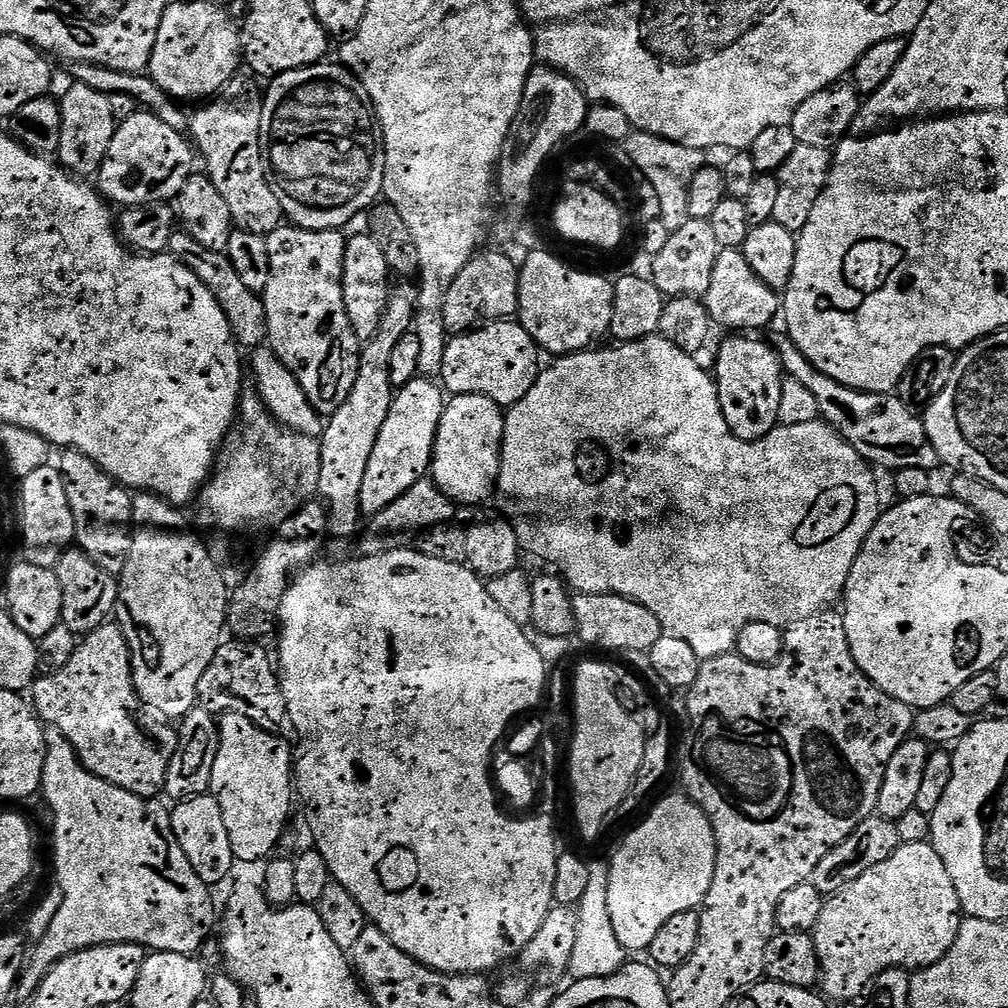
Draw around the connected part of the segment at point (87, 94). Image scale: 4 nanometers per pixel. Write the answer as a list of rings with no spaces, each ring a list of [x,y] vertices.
[[[73,83],[72,89],[65,94],[64,100],[59,101],[60,113],[62,114],[62,138],[60,139],[60,151],[58,160],[67,171],[80,178],[92,178],[97,175],[106,158],[106,150],[110,150],[110,142],[116,133],[118,123],[114,110],[110,110],[108,101],[109,93],[90,90],[90,86],[85,84]]]

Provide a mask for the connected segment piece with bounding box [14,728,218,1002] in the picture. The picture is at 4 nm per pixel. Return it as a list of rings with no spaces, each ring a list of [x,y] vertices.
[[[48,728],[44,734],[44,769],[42,770],[40,787],[42,789],[42,797],[44,796],[49,810],[52,811],[52,852],[56,855],[56,878],[54,878],[54,884],[62,890],[62,906],[58,907],[58,912],[54,916],[54,920],[50,922],[46,934],[43,934],[40,940],[35,941],[34,948],[36,949],[33,952],[31,949],[30,959],[27,961],[24,971],[21,972],[19,980],[16,981],[14,989],[15,999],[17,1001],[19,999],[24,1000],[24,1002],[31,1001],[38,990],[38,986],[44,981],[44,975],[59,960],[94,946],[102,946],[103,944],[140,944],[145,950],[151,950],[152,952],[169,952],[170,954],[195,957],[197,955],[196,951],[207,942],[208,935],[211,932],[213,935],[214,929],[217,927],[218,908],[217,905],[216,908],[212,905],[212,896],[208,893],[211,892],[209,885],[201,882],[198,874],[194,874],[190,862],[186,862],[186,854],[182,854],[182,846],[178,846],[178,838],[174,838],[171,811],[167,807],[164,809],[159,804],[161,802],[159,799],[135,796],[118,786],[114,786],[110,782],[106,782],[102,778],[98,778],[93,772],[87,772],[66,737],[57,731],[56,728]]]

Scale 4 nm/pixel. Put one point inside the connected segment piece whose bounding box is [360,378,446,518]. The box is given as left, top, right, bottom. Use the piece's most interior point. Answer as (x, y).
(403, 454)

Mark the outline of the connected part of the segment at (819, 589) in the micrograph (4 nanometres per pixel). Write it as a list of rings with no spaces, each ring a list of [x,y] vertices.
[[[657,334],[647,336],[645,340],[635,340],[632,344],[621,343],[616,348],[604,348],[601,352],[597,350],[585,350],[583,352],[574,352],[570,356],[561,356],[555,362],[543,369],[540,377],[534,382],[534,386],[530,386],[530,394],[526,394],[526,398],[522,398],[522,402],[512,405],[507,409],[504,418],[504,445],[502,446],[502,454],[500,455],[500,482],[498,485],[499,495],[505,496],[506,499],[512,500],[512,512],[515,523],[522,526],[520,532],[520,542],[525,553],[533,552],[536,556],[541,556],[544,560],[549,560],[553,564],[553,569],[559,570],[565,581],[577,593],[593,596],[594,594],[602,594],[607,596],[625,596],[627,600],[636,600],[642,606],[646,606],[660,623],[661,629],[667,635],[674,638],[682,638],[682,642],[687,642],[693,648],[694,654],[698,654],[701,661],[713,660],[715,656],[729,655],[735,649],[738,638],[742,634],[742,630],[746,626],[750,626],[754,622],[770,622],[774,627],[784,630],[789,624],[798,622],[802,618],[810,618],[816,612],[825,611],[829,606],[841,599],[844,595],[844,587],[850,578],[850,570],[854,566],[854,562],[858,558],[858,554],[862,550],[862,546],[866,542],[866,538],[870,534],[870,530],[874,530],[874,526],[878,522],[882,511],[882,503],[880,504],[880,488],[876,485],[877,473],[870,467],[868,461],[863,460],[858,454],[858,450],[854,450],[854,446],[850,446],[836,433],[831,426],[825,424],[823,419],[814,422],[802,422],[801,424],[780,424],[772,429],[770,434],[766,434],[760,440],[743,440],[738,438],[730,430],[730,426],[726,422],[726,418],[722,414],[722,402],[718,398],[718,390],[712,372],[707,372],[698,366],[698,362],[694,360],[691,352],[684,352],[674,342],[665,340],[664,337]]]

